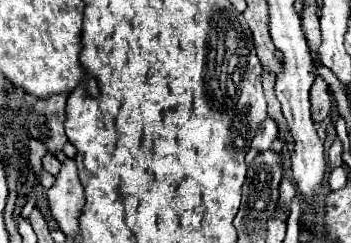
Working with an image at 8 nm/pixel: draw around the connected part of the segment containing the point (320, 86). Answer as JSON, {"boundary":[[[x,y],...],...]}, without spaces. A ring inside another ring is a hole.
{"boundary":[[[321,75],[315,77],[315,83],[311,87],[311,115],[313,121],[323,121],[329,117],[331,107],[333,107],[333,97],[329,91],[329,85],[325,83],[325,79]]]}

